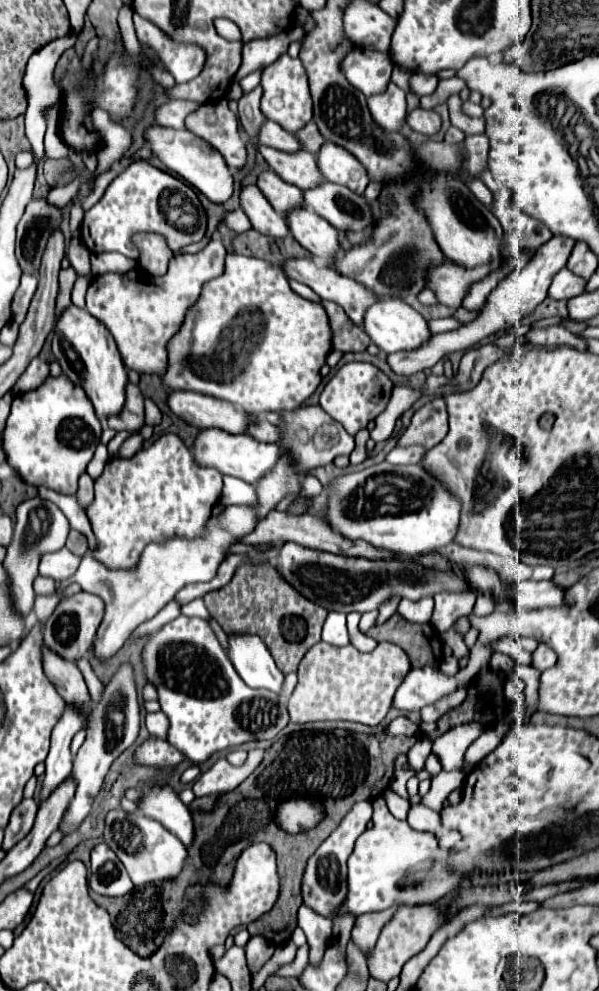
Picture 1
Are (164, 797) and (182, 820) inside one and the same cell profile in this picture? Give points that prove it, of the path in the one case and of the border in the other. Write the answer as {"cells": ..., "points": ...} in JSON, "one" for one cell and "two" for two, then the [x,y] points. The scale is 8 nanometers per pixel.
{"cells":"one","points":[[172,810]]}

